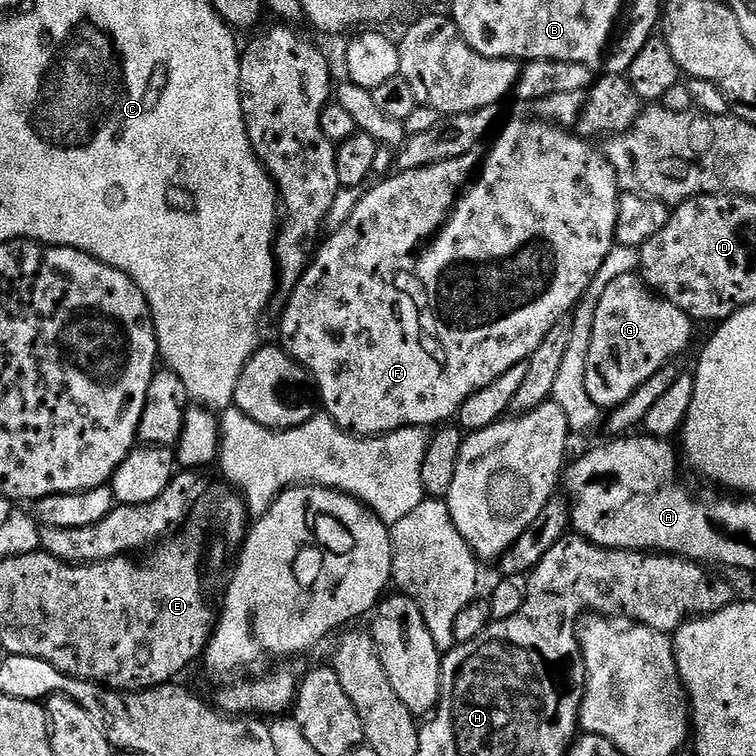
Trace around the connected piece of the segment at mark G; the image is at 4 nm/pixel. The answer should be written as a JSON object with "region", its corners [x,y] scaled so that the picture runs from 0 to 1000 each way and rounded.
{"region":[[[845,364],[812,368],[812,373],[802,378],[802,389],[796,389],[786,415],[786,442],[780,447],[780,468],[775,474],[775,521],[780,521],[780,526],[796,542],[816,540],[914,452],[915,433],[915,419],[878,393],[868,390]]]}

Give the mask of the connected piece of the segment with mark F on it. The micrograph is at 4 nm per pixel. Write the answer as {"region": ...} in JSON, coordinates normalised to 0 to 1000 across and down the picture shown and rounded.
{"region":[[[708,156],[697,157],[677,159],[667,171],[663,168],[655,176],[656,187],[644,192],[647,196],[642,206],[623,201],[611,209],[579,214],[558,225],[524,228],[497,241],[503,243],[493,242],[483,253],[479,267],[468,272],[468,283],[463,283],[454,299],[438,308],[434,319],[430,316],[422,324],[401,368],[385,382],[382,392],[386,393],[370,423],[369,454],[410,493],[427,544],[456,571],[485,579],[511,577],[533,566],[570,567],[597,557],[593,554],[607,546],[611,532],[616,532],[622,521],[638,516],[638,511],[648,511],[648,505],[669,495],[675,484],[697,478],[712,452],[728,442],[728,431],[747,422],[766,402],[786,362],[791,362],[791,352],[802,347],[802,336],[807,336],[810,324],[815,321],[817,267],[823,258],[803,205],[783,192],[787,189],[758,177],[753,171],[737,169]]]}

